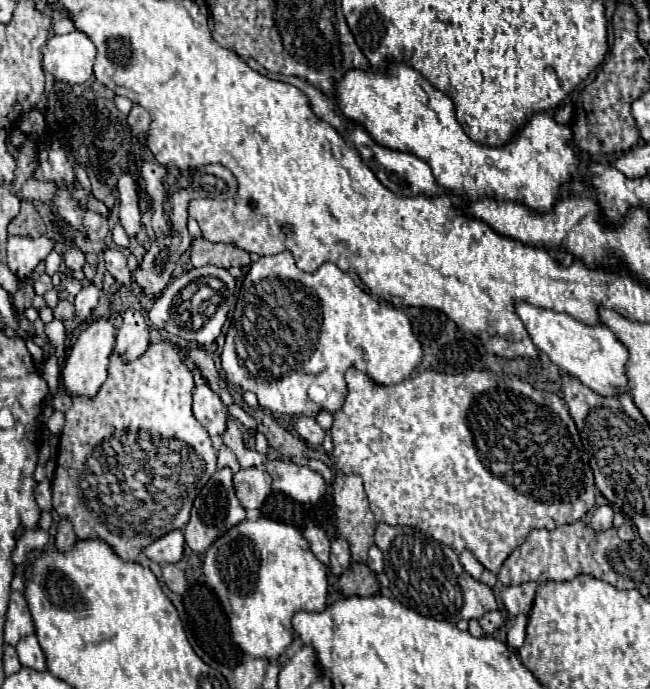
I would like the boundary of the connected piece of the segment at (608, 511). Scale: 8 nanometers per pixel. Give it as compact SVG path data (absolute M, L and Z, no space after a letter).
M602 505L594 511L592 519L588 519L588 525L592 525L596 531L606 531L612 527L612 519L614 519L614 509L610 505Z

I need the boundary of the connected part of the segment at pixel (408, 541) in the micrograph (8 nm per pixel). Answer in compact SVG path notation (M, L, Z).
M380 523L376 527L376 545L384 553L384 573L390 581L390 591L408 609L452 625L460 619L480 619L484 613L498 609L492 589L470 577L450 547L424 535L420 529Z

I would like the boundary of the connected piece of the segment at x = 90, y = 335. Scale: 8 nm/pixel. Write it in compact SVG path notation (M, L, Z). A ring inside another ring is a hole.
M96 319L90 325L86 325L84 331L80 331L74 347L70 349L70 355L64 361L62 367L62 381L64 381L64 391L66 395L72 397L94 397L94 393L98 393L98 389L102 387L102 383L106 381L108 375L108 363L110 363L110 355L114 349L114 325L108 319Z

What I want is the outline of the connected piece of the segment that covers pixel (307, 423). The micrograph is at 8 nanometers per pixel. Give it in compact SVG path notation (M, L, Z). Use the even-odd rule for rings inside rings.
M296 417L296 431L298 435L310 445L310 447L320 447L324 441L324 429L316 423L312 417Z

